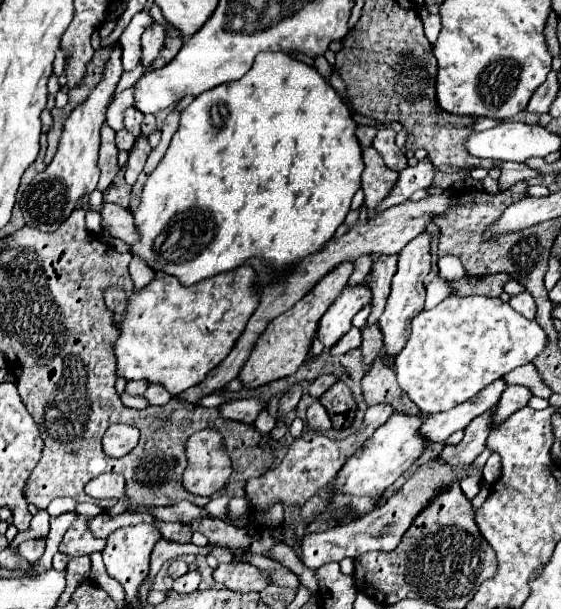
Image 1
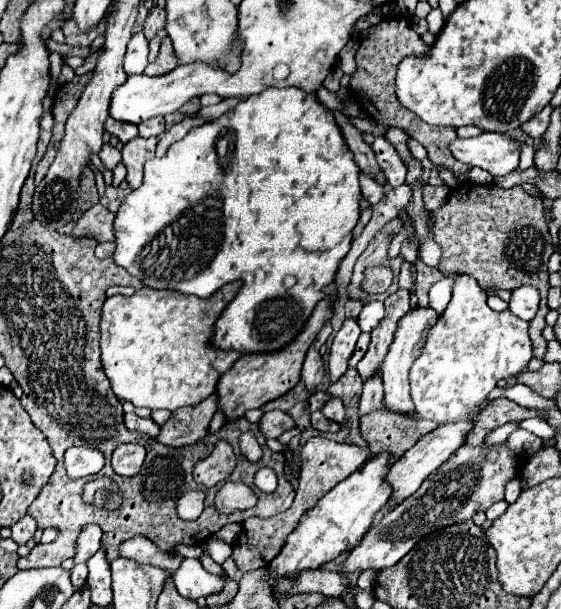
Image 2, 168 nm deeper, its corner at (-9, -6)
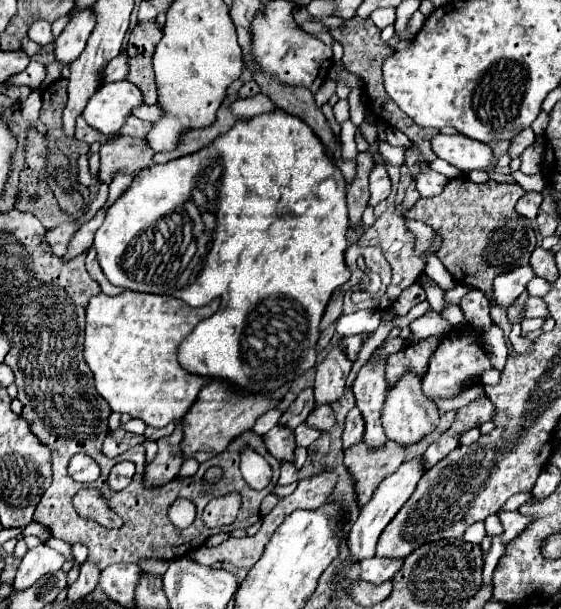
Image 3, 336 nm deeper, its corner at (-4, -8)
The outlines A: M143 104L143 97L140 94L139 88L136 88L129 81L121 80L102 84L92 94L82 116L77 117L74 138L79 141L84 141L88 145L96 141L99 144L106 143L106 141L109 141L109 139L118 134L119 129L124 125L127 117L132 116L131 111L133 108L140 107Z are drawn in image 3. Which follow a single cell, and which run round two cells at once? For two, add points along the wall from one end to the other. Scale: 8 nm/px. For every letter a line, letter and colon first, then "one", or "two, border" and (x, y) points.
A: two, border (82, 116), (96, 131), (104, 135), (114, 135)

